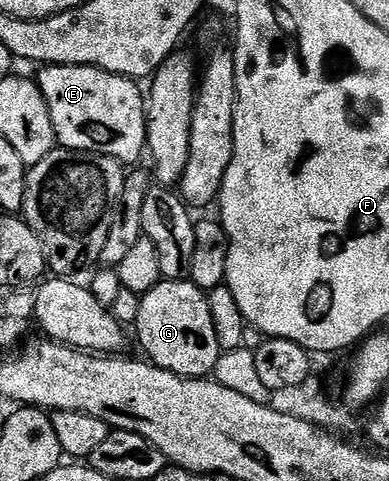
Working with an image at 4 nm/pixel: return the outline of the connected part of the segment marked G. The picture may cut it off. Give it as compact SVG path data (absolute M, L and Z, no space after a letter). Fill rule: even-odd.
M162 280L155 288L140 295L135 329L145 349L144 357L154 366L178 374L180 378L209 378L223 353L215 336L215 324L211 320L206 291L199 289L192 280Z

